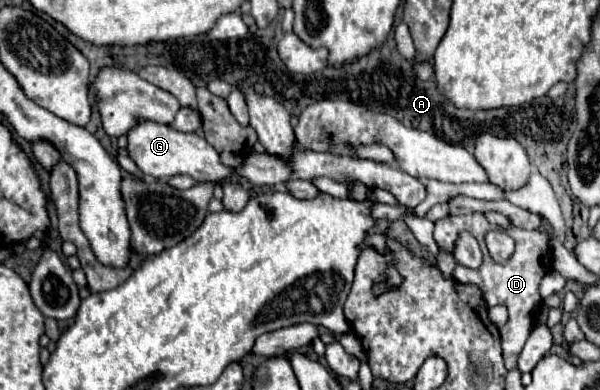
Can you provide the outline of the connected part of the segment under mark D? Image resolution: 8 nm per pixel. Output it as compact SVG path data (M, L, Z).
M511 226L511 236L515 238L515 252L509 258L505 266L493 264L489 256L483 256L481 268L465 268L461 264L455 266L453 276L461 284L477 284L483 290L487 306L503 304L509 310L509 320L501 328L501 344L503 344L503 358L505 368L513 370L517 366L517 356L525 344L525 340L531 334L531 328L535 324L535 318L541 310L541 296L539 296L539 282L549 272L549 236L547 230L523 230L517 226Z

